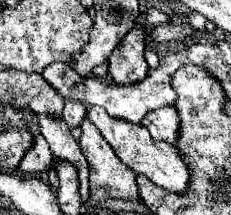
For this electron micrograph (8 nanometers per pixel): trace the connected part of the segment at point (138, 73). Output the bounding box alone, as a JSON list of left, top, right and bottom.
[107,27,149,85]

